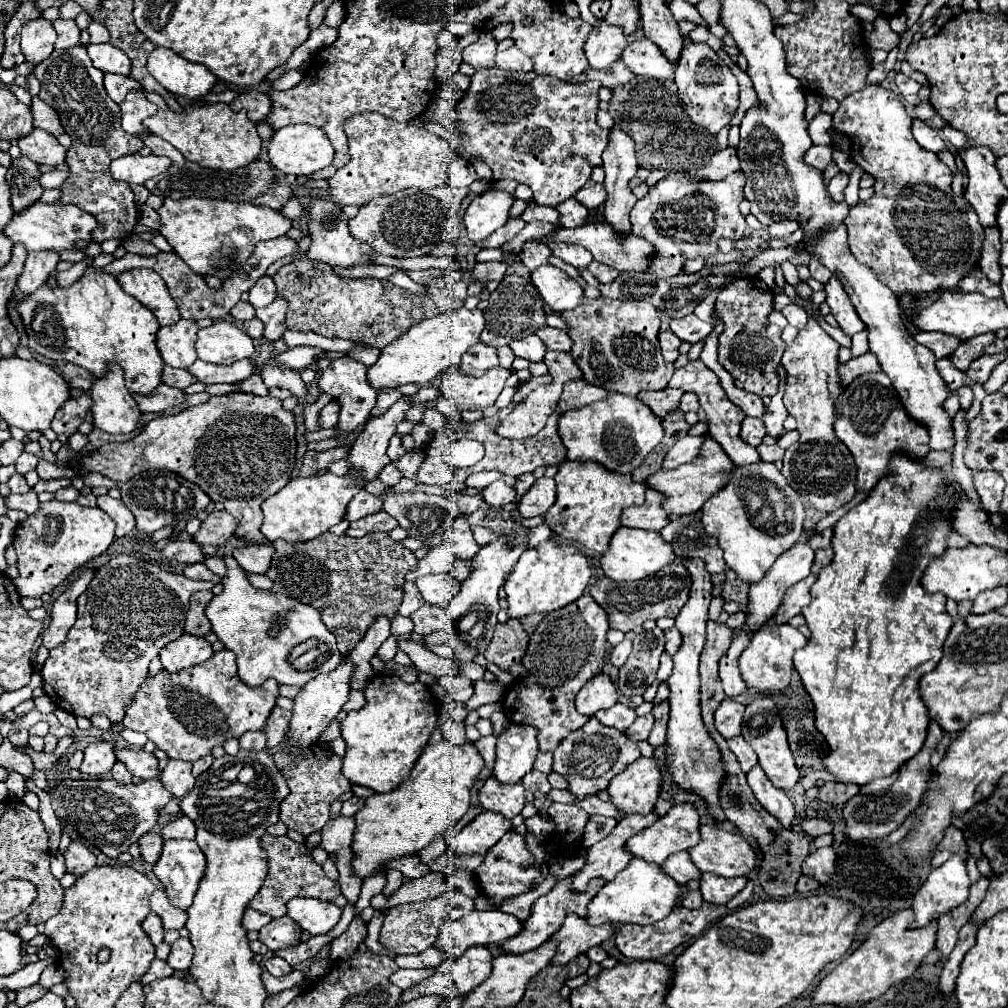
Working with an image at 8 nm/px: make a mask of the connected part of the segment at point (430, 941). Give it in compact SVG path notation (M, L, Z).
M450 890L446 894L440 894L438 898L424 900L424 902L412 902L412 904L400 904L386 912L382 930L380 930L380 942L390 948L394 954L420 954L434 946L438 938L438 930L446 920L458 920L464 914L474 912L474 900L464 896L460 890Z

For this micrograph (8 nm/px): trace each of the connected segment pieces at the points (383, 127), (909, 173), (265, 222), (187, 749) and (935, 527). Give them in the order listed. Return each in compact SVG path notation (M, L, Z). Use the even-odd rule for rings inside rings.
M376 112L350 118L350 122L346 122L346 136L350 162L328 178L330 198L342 206L362 206L362 202L374 196L392 194L402 188L444 186L452 158L458 158L444 138L426 132L422 126L398 124Z
M868 84L864 90L846 96L834 114L834 128L850 138L852 160L868 174L876 178L874 196L866 202L858 202L850 208L844 220L848 228L848 248L860 264L874 270L876 278L886 284L896 296L922 294L938 288L952 288L966 276L968 270L978 266L980 250L984 242L984 228L978 214L966 198L952 192L952 176L948 166L928 150L922 150L912 136L912 118L908 116L900 98L882 88L880 84Z
M166 198L158 208L160 234L168 240L172 250L198 274L216 276L220 280L230 278L250 258L258 242L278 238L292 226L288 218L268 206L254 206L248 202L228 202L212 198Z
M220 650L190 670L178 674L166 674L162 670L154 678L146 678L134 702L126 708L122 724L130 730L144 732L168 758L196 762L210 754L214 746L224 746L230 738L240 738L248 730L262 730L276 706L276 698L276 680L266 680L262 688L246 686L236 674L234 652Z
M894 454L890 456L890 464L888 464L888 472L884 478L880 478L880 482L868 492L866 500L856 504L852 510L848 510L834 526L834 536L832 536L832 550L834 550L834 560L824 566L818 574L818 580L814 582L810 596L812 602L802 610L806 624L812 632L808 644L800 650L796 650L794 654L794 668L798 670L806 692L810 694L814 708L816 708L816 728L824 734L828 746L830 746L830 754L828 758L824 758L824 766L828 772L832 772L836 776L838 782L854 782L858 786L864 786L876 778L884 778L894 774L908 758L916 756L918 750L922 748L922 744L927 736L930 718L928 709L920 698L920 678L924 674L928 674L930 670L934 670L934 666L940 662L942 658L942 646L944 640L948 636L948 630L952 628L952 616L946 612L946 596L944 594L930 594L922 588L920 580L924 570L928 568L928 564L936 558L940 558L946 552L946 540L948 536L954 532L952 526L952 512L954 506L958 502L956 496L956 488L948 484L946 480L946 470L940 466L926 466L922 458L914 458L912 454Z

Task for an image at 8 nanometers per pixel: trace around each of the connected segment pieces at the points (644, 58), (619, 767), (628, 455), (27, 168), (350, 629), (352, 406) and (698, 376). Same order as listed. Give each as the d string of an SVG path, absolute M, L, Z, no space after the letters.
M648 38L630 42L626 50L622 52L622 58L626 66L638 76L648 76L648 78L662 78L662 80L672 80L674 78L674 62L670 62L664 52L650 42Z
M590 718L586 726L582 726L574 738L562 740L562 744L554 750L552 770L562 774L568 780L568 792L582 800L586 796L598 794L608 788L614 774L622 772L628 764L632 764L640 756L638 746L626 738L626 734L616 732L614 728L602 726L596 718Z
M612 394L606 400L562 414L560 434L568 448L568 460L596 460L610 472L632 474L648 452L662 442L664 428L662 420L644 402L638 402L638 398Z
M26 156L12 160L12 166L8 168L8 186L12 192L12 208L14 212L24 212L42 196L42 186L38 182L40 170L38 164L28 160Z
M328 532L320 534L310 542L300 544L288 544L284 540L278 540L274 542L274 548L276 552L266 572L266 576L274 582L274 592L282 592L294 600L314 606L322 614L322 622L326 624L326 628L336 636L338 650L342 652L342 656L346 656L362 640L374 620L378 620L380 616L394 620L398 616L398 608L402 604L404 594L404 576L418 564L418 558L400 542L390 540L388 534L366 534L362 538L352 538Z
M338 358L326 368L318 380L318 388L322 392L332 394L340 404L340 420L338 420L338 438L346 440L350 434L354 434L360 426L364 426L370 418L372 408L376 406L376 390L366 380L366 366L352 358Z
M694 360L694 362L688 362L684 368L678 368L670 380L672 388L682 388L684 392L694 392L698 398L700 398L700 406L702 410L706 412L708 416L708 430L710 430L710 436L714 440L718 440L718 444L724 448L724 452L730 456L730 460L736 464L736 466L744 466L744 464L758 464L760 462L760 456L756 452L756 448L752 448L750 444L746 444L742 438L740 438L740 424L742 420L746 418L746 414L742 414L742 410L738 410L738 406L734 406L734 402L730 402L726 398L726 392L722 390L720 382L718 382L718 376L708 370L700 360Z

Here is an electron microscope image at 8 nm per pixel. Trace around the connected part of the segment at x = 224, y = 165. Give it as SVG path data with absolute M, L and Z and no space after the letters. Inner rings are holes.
M225 103L208 104L208 106L192 106L182 110L180 114L172 110L158 110L158 114L146 118L144 126L178 148L186 160L196 162L210 170L236 170L254 162L262 148L262 138L256 132L256 124L248 120L246 110L234 112Z

